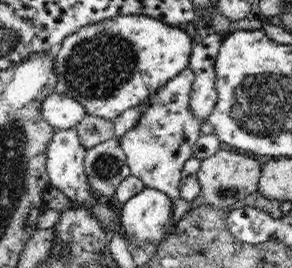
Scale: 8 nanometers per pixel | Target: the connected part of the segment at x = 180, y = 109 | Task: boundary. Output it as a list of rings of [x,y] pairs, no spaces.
[[[185,67],[185,70],[142,103],[141,106],[145,108],[137,125],[117,139],[125,152],[131,175],[141,179],[144,186],[156,188],[171,199],[180,197],[185,163],[192,158],[193,143],[197,143],[201,136],[201,125],[208,123],[208,118],[195,118],[189,106],[194,81],[196,76],[193,75],[193,69]]]

